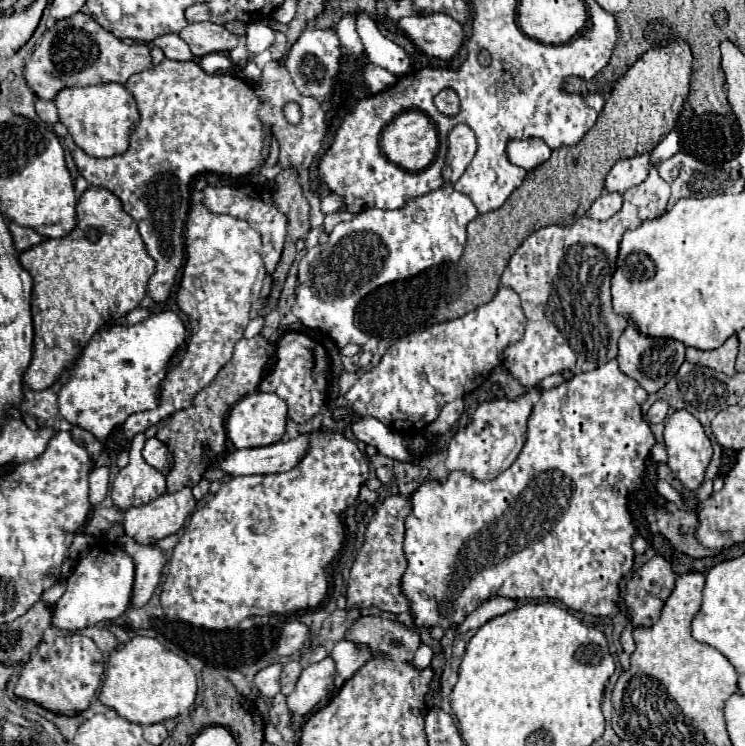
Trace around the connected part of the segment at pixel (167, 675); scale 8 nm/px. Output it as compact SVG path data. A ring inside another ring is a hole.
M136 636L120 650L110 654L106 680L100 692L100 702L112 710L116 710L122 718L148 726L156 722L164 722L168 718L176 718L178 714L189 711L196 698L196 674L190 664L164 648L158 640Z

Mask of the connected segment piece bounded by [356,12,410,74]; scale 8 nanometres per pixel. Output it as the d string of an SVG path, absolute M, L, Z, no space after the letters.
M362 12L356 14L356 30L362 38L364 50L372 64L386 68L392 74L404 74L410 70L410 60L404 48L386 40L386 36L382 36L376 28L376 24Z

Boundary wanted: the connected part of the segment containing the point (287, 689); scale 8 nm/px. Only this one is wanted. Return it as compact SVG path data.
M292 660L292 662L284 664L282 678L280 678L282 694L286 694L286 696L288 696L288 694L294 690L294 684L296 684L296 680L298 680L300 672L302 672L302 666L300 666L300 662L298 662L298 660Z

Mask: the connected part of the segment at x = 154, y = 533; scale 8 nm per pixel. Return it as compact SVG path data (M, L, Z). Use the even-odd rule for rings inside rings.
M182 488L174 494L166 492L148 504L128 508L124 512L124 532L138 544L152 544L152 540L176 534L194 508L196 500L190 488Z

